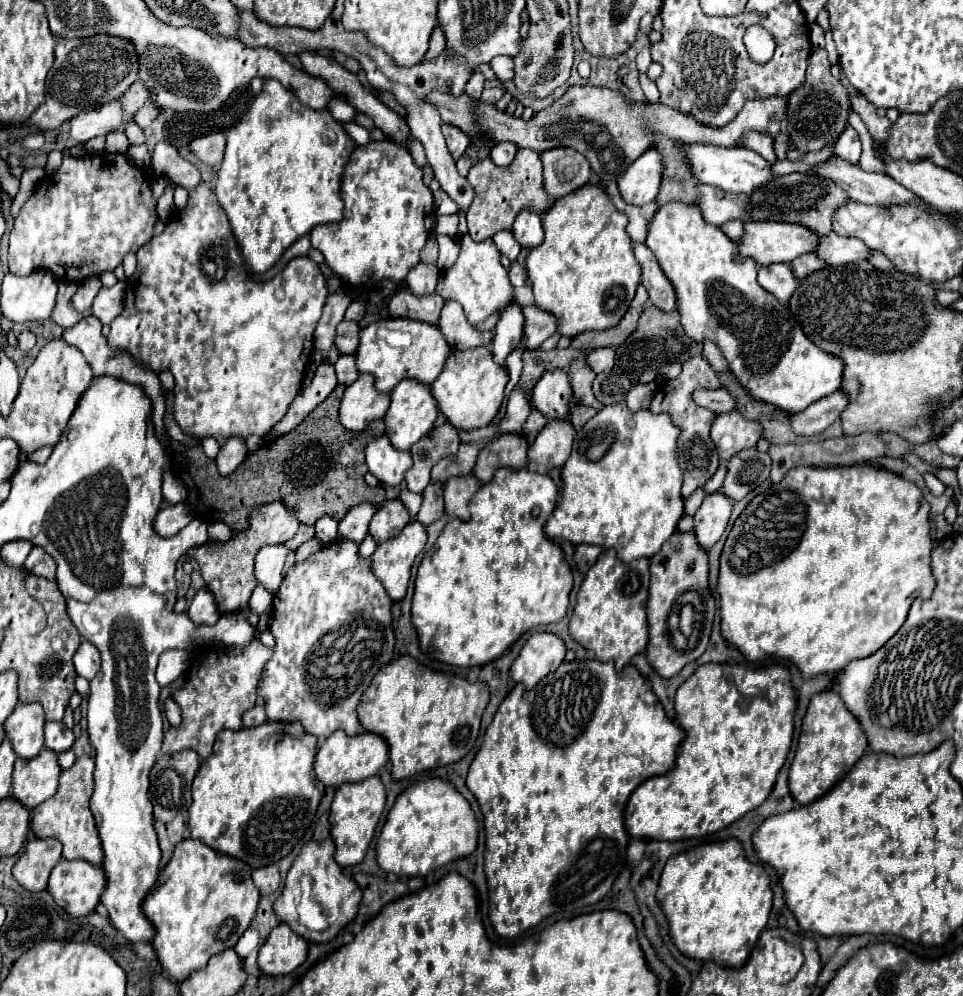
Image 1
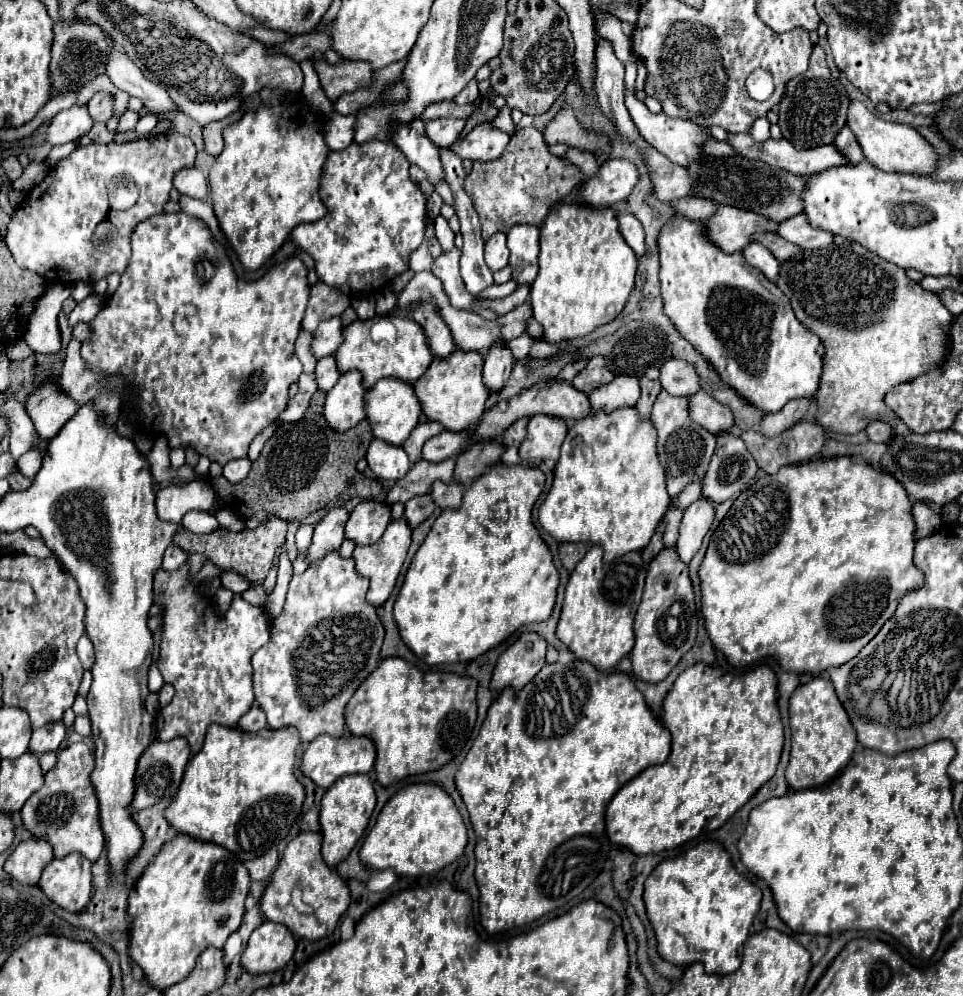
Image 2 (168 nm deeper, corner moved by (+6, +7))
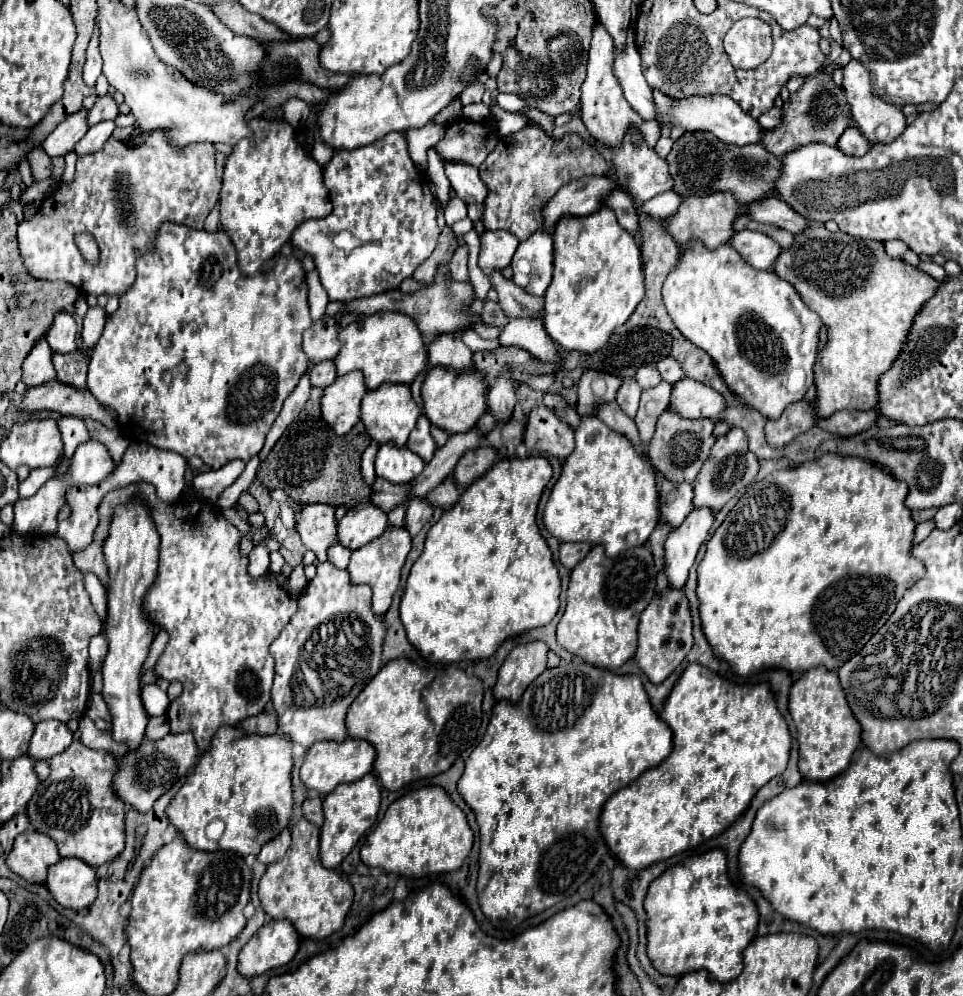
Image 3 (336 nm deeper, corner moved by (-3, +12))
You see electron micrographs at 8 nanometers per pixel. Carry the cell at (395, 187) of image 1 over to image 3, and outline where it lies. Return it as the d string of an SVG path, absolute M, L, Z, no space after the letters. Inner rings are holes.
M402 131L388 133L380 141L360 149L336 151L330 163L324 167L324 185L330 191L334 211L324 219L304 221L294 231L292 243L314 257L320 281L330 301L352 301L388 289L398 289L398 285L412 277L414 269L434 251L440 235L440 227L436 223L436 201L424 173L410 159L406 135Z

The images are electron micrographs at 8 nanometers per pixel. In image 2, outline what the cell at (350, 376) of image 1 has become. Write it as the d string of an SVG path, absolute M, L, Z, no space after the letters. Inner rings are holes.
M327 356L327 358L321 358L317 362L317 368L315 368L315 380L317 380L317 386L319 390L329 390L331 386L335 386L335 382L339 380L339 370L337 370L337 364L335 364L335 358L333 356Z

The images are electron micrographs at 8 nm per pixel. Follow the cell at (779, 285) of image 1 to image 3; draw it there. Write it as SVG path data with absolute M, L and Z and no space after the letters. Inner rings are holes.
M740 231L730 239L730 245L746 259L746 263L762 271L770 271L774 267L774 259L782 253L780 245L758 231Z

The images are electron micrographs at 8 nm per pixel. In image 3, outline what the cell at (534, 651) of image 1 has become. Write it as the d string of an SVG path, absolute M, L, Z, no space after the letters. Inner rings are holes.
M532 641L514 647L498 671L494 697L510 699L516 703L526 691L526 687L540 673L544 673L546 653L548 653L548 645L544 641Z

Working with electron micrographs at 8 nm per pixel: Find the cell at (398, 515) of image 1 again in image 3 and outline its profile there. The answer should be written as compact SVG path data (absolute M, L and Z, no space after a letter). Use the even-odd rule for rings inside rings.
M372 501L348 509L348 513L338 523L340 545L350 547L352 551L368 541L380 537L388 527L388 515L382 513Z

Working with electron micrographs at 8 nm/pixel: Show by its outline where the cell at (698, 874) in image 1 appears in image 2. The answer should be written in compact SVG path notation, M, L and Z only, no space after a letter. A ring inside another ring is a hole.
M701 842L691 848L683 856L663 860L647 878L643 902L647 910L647 918L653 926L657 938L657 952L663 960L675 966L689 966L695 962L705 964L709 974L733 974L741 966L741 950L743 942L749 936L749 928L761 904L761 890L745 880L739 872L733 872L733 864L729 854L719 842Z

